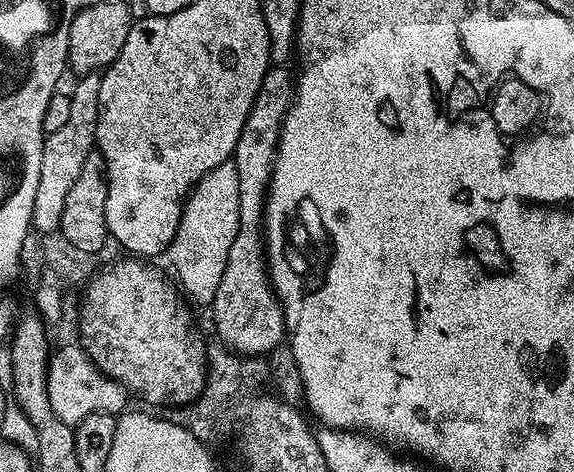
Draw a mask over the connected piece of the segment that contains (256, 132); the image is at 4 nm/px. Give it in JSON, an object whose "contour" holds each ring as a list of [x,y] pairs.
{"contour":[[[274,65],[267,70],[264,81],[260,81],[260,89],[256,93],[256,101],[252,101],[252,109],[248,113],[248,121],[244,121],[244,129],[240,133],[240,141],[236,145],[232,161],[236,165],[236,173],[240,176],[240,221],[238,222],[238,232],[236,241],[232,241],[232,249],[228,249],[228,265],[224,265],[224,278],[220,280],[220,285],[216,288],[216,297],[212,304],[214,310],[214,327],[218,330],[217,338],[225,343],[231,351],[237,351],[240,355],[249,355],[251,357],[269,356],[269,351],[274,351],[278,346],[283,346],[284,336],[286,334],[286,322],[282,316],[282,305],[275,295],[273,287],[270,285],[270,273],[266,270],[266,245],[264,242],[264,216],[266,214],[266,197],[270,189],[270,178],[274,176],[274,157],[278,154],[278,138],[282,136],[282,123],[286,119],[286,114],[290,112],[290,105],[294,101],[294,88],[296,79],[293,74],[286,72],[287,68],[282,65]]]}

